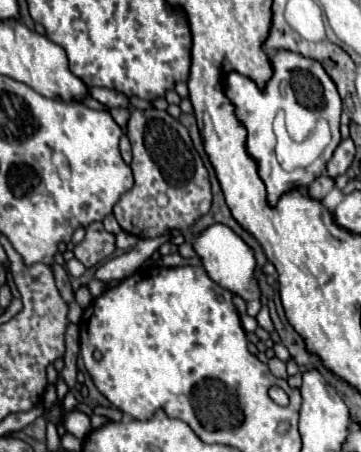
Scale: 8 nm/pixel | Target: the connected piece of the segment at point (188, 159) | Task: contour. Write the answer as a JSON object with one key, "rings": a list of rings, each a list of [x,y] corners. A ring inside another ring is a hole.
{"rings":[[[133,110],[127,134],[133,146],[131,168],[135,174],[135,186],[113,208],[119,226],[139,238],[157,238],[171,230],[191,228],[209,212],[213,194],[207,168],[193,148],[187,128],[165,110]]]}

